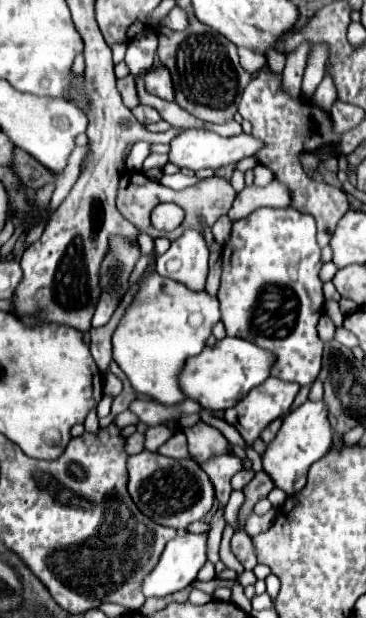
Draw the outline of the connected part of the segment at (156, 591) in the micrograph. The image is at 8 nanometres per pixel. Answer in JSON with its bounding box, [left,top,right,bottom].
[141,533,207,597]

